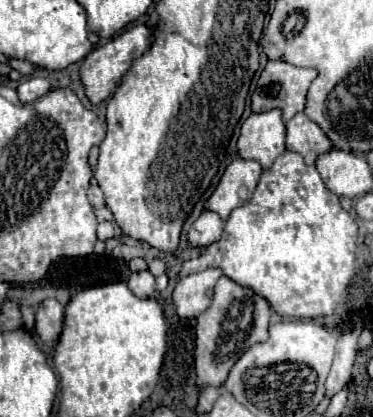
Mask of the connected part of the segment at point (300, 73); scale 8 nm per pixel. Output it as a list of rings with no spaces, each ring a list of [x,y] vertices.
[[[269,62],[265,66],[265,70],[259,76],[257,88],[253,92],[251,98],[251,108],[253,112],[263,112],[263,110],[271,110],[271,108],[281,108],[283,110],[283,118],[291,120],[297,112],[305,110],[305,102],[307,102],[307,90],[311,86],[311,82],[317,78],[317,70],[315,68],[297,68],[291,66],[287,62]]]

